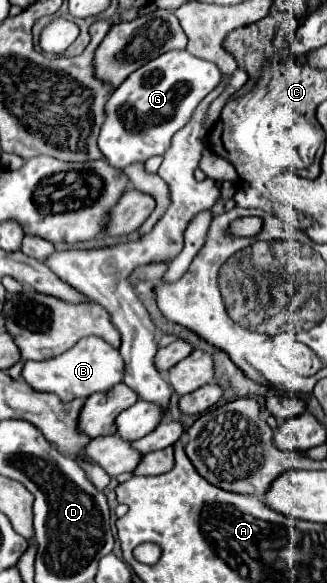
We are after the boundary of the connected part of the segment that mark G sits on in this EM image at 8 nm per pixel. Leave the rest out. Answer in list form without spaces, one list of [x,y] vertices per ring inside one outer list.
[[[172,50],[150,60],[132,72],[106,102],[104,124],[98,136],[100,152],[116,168],[124,168],[132,162],[146,162],[156,154],[162,156],[172,136],[190,122],[196,106],[218,84],[218,66],[202,58],[192,58],[186,50]]]

